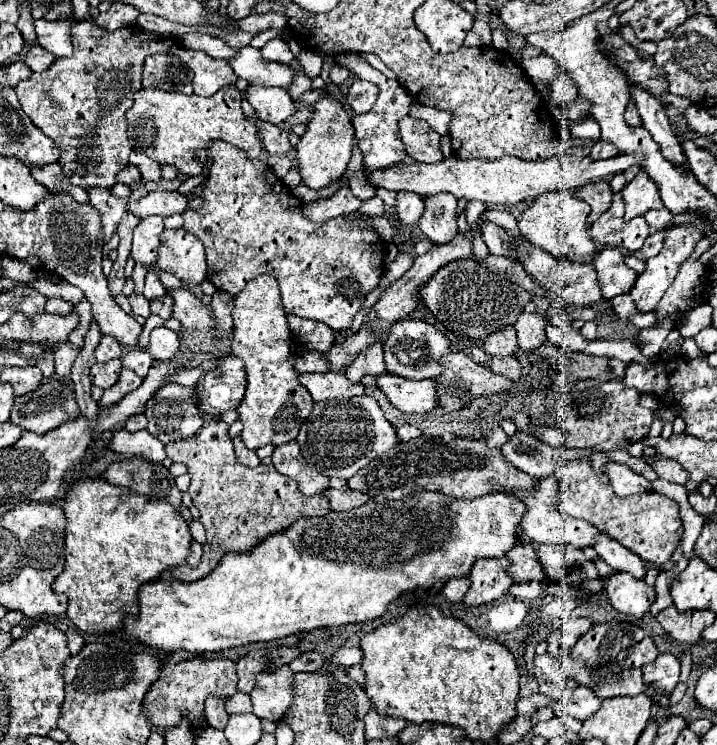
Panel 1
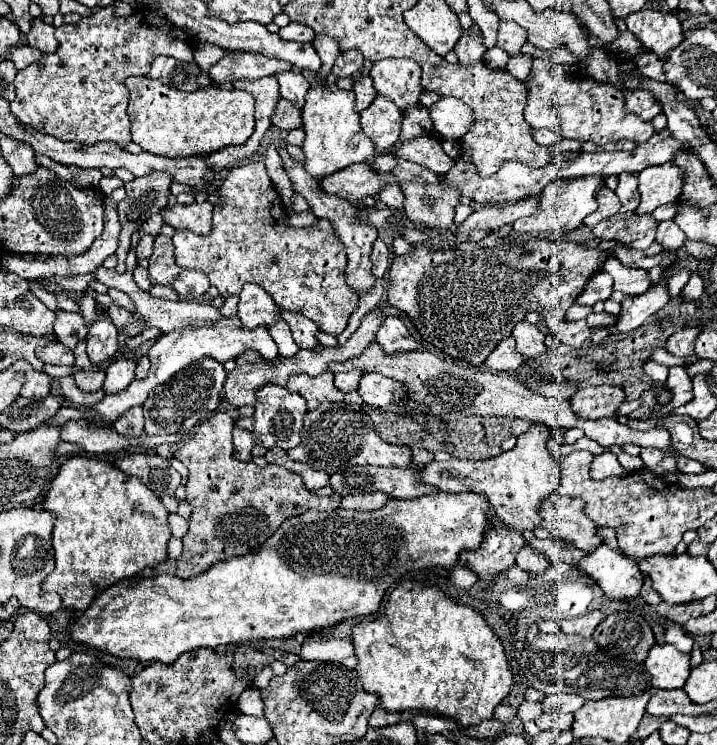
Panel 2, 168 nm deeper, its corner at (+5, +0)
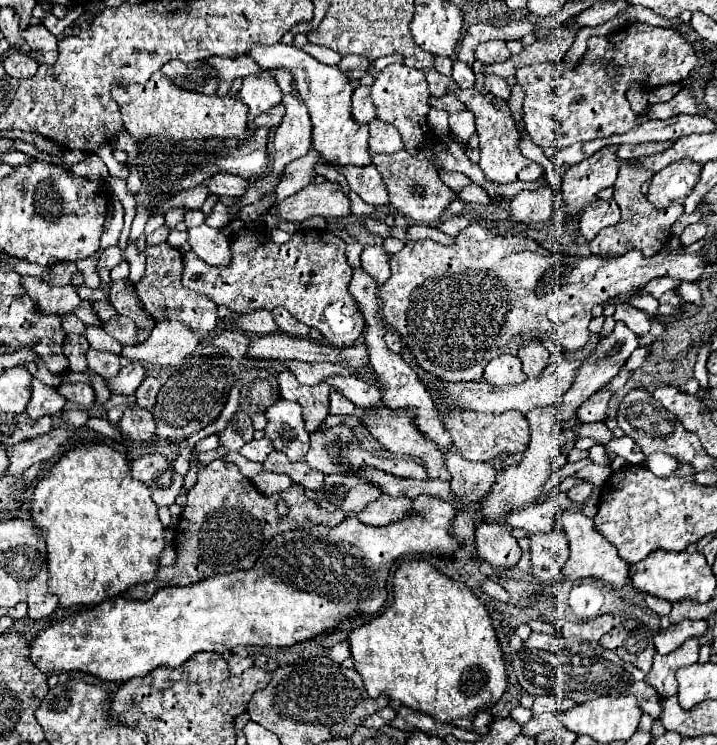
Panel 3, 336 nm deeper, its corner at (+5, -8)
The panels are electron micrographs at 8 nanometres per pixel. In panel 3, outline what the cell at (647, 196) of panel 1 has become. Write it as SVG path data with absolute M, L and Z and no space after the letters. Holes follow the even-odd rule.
M695 161L671 163L655 173L647 199L657 209L663 209L671 203L683 203L687 195L693 191L695 183L699 181L699 175L701 165L697 165Z

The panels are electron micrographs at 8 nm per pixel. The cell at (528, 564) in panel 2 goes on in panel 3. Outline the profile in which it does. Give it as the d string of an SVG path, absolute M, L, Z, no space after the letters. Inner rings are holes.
M555 525L549 533L529 533L533 575L541 581L555 579L569 557L569 541L563 529Z

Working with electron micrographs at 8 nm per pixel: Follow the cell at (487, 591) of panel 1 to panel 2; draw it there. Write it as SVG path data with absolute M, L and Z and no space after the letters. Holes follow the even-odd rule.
M491 527L477 551L463 551L459 563L479 575L487 585L495 581L503 571L511 569L519 549L525 545L521 533L503 527Z

